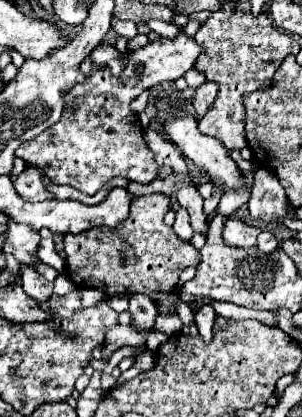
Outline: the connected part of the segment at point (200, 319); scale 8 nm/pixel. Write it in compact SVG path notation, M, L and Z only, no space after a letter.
M203 305L197 312L195 312L195 323L199 334L205 342L212 339L212 330L216 313L211 305Z

